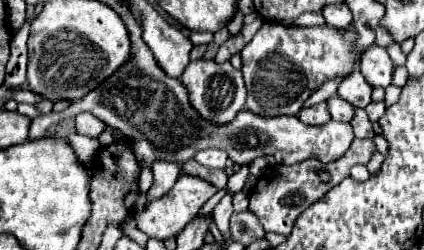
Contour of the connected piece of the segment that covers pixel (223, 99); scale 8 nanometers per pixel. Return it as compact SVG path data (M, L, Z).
M200 58L196 62L190 62L180 80L184 82L184 86L190 92L192 106L206 120L212 120L216 124L226 124L226 122L234 120L234 116L244 108L246 88L244 88L242 72L236 70L230 64L230 60L226 60L224 64L218 64L216 60L206 60L206 58Z

